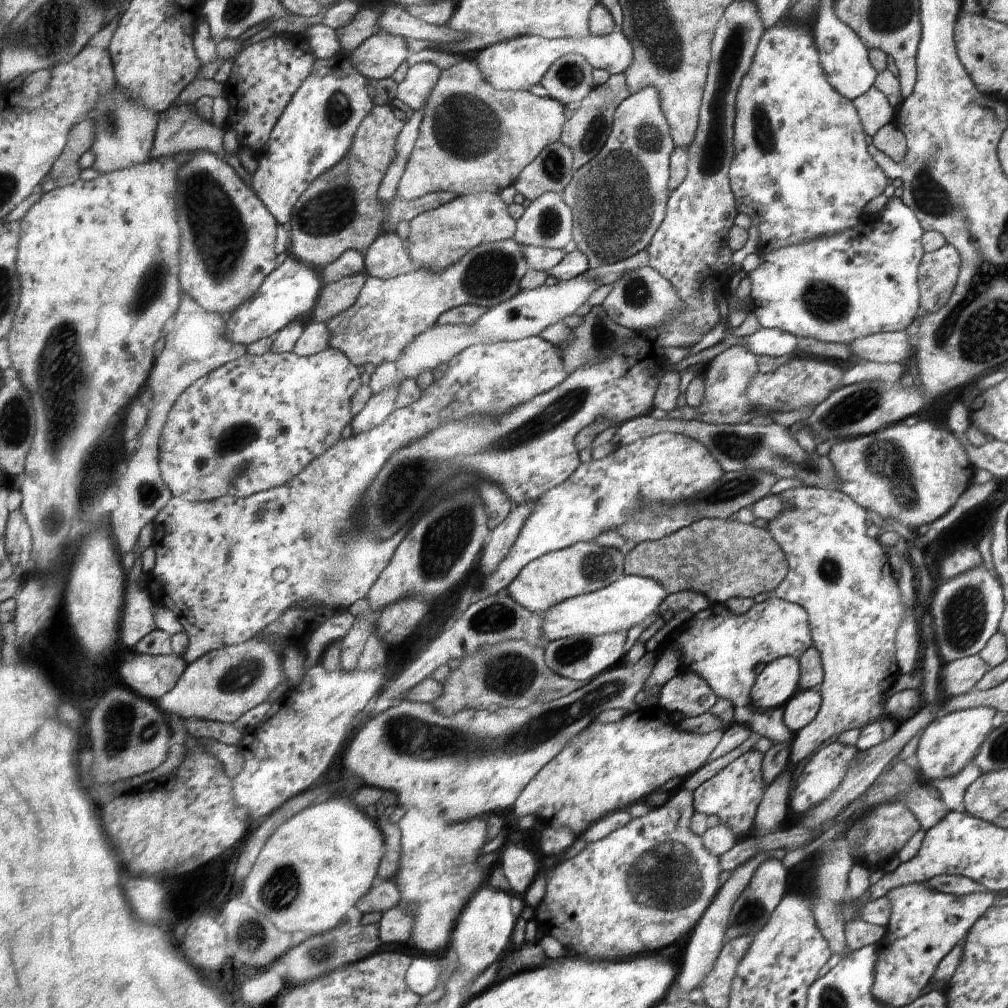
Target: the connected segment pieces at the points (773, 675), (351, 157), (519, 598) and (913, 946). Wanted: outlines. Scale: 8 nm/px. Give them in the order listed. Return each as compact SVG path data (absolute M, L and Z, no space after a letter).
M781 656L771 664L763 666L760 677L752 688L752 706L756 709L784 707L799 691L799 660Z
M388 103L372 108L372 112L368 112L363 120L364 124L359 125L360 132L355 132L352 152L324 172L300 196L287 225L290 237L288 252L297 260L316 268L332 263L348 250L356 250L364 257L383 232L381 226L385 223L396 229L399 223L412 223L418 216L454 199L449 191L437 191L408 200L400 200L395 194L390 203L384 204L380 200L379 189L397 158L396 146L406 123L394 116L394 110Z
M581 541L529 563L508 586L508 596L519 606L540 614L564 600L608 587L622 578L622 570L625 570L625 561L620 550Z
M917 882L900 885L890 890L885 898L891 904L891 919L886 927L887 936L876 945L876 948L880 948L880 980L876 980L876 998L892 1007L908 1006L923 996L922 990L932 982L932 976L936 968L939 968L940 960L944 960L944 956L948 956L959 943L968 940L972 924L992 907L995 896L989 890L954 896L954 894L932 890L929 882Z

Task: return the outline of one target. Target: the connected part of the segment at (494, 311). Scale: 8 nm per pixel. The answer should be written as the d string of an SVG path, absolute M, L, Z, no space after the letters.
M578 276L568 281L558 281L550 287L544 285L530 291L521 290L512 299L489 309L474 325L439 326L436 324L432 329L418 336L415 342L409 345L408 352L396 361L398 373L402 373L403 378L415 379L423 371L436 372L440 363L448 363L456 354L471 345L495 341L520 341L530 336L540 335L542 330L561 322L563 318L584 305L586 299L600 286L592 280L586 281Z

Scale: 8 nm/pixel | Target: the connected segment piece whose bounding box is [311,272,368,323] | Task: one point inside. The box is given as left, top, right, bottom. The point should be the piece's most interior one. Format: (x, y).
(336, 298)

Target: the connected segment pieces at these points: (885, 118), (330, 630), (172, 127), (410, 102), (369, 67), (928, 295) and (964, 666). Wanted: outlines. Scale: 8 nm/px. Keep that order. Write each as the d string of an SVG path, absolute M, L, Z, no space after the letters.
M873 87L854 102L867 134L874 137L880 128L894 121L895 109L879 89Z
M342 611L336 613L322 622L314 631L309 641L306 643L306 661L304 667L306 670L323 663L323 657L327 647L344 639L357 619L350 612Z
M187 105L184 107L172 108L159 116L159 130L155 143L155 154L153 158L174 157L194 151L211 151L225 156L225 128L214 126L210 121L203 120L196 109L196 106Z
M431 63L410 64L406 70L408 74L400 84L397 84L395 98L416 111L431 95L432 88L438 83L442 70Z
M381 32L370 36L348 56L361 76L380 81L392 77L396 68L408 58L408 48L400 36Z
M946 244L939 251L925 254L919 269L922 310L932 312L947 304L960 268L958 250L952 245Z
M978 655L945 663L940 670L940 688L947 698L970 692L990 668Z

